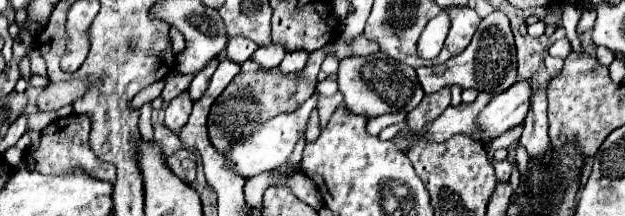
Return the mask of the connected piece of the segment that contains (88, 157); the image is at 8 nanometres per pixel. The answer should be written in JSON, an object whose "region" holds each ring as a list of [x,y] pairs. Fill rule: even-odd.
{"region":[[[71,114],[65,120],[55,120],[53,124],[49,124],[43,134],[41,134],[41,146],[35,152],[25,152],[23,160],[27,162],[27,166],[35,172],[41,174],[67,174],[73,172],[73,168],[81,168],[85,170],[89,176],[97,178],[97,180],[105,180],[115,184],[115,166],[111,162],[103,162],[95,156],[95,152],[89,146],[89,132],[91,132],[91,120],[87,114]]]}

